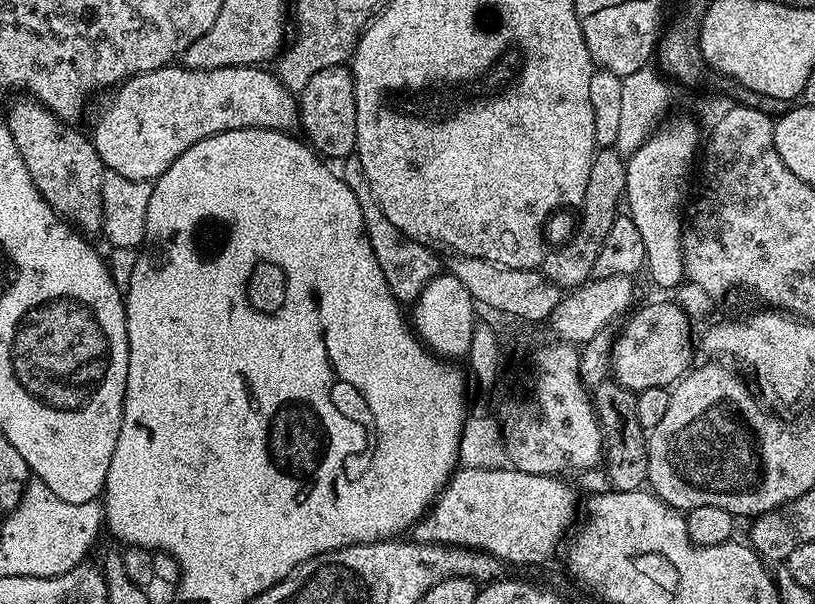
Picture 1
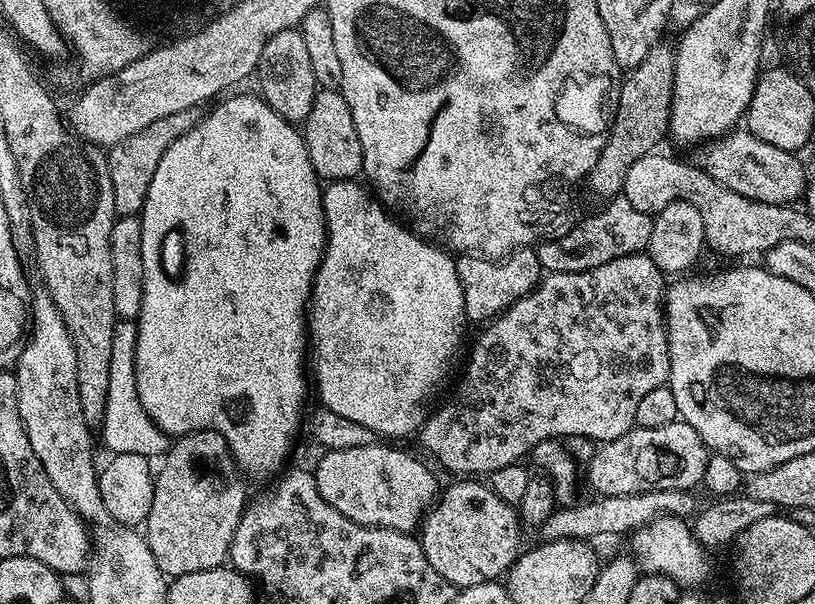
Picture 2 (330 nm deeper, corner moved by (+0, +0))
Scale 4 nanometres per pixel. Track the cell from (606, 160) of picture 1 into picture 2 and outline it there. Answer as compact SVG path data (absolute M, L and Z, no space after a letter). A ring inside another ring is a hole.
M661 42L619 81L618 106L612 126L604 136L604 149L602 154L598 154L598 162L594 162L586 177L586 184L598 195L604 196L603 198L621 195L630 166L634 166L634 162L638 162L642 154L657 151L661 147L660 139L669 135L675 65L676 53L673 45Z

